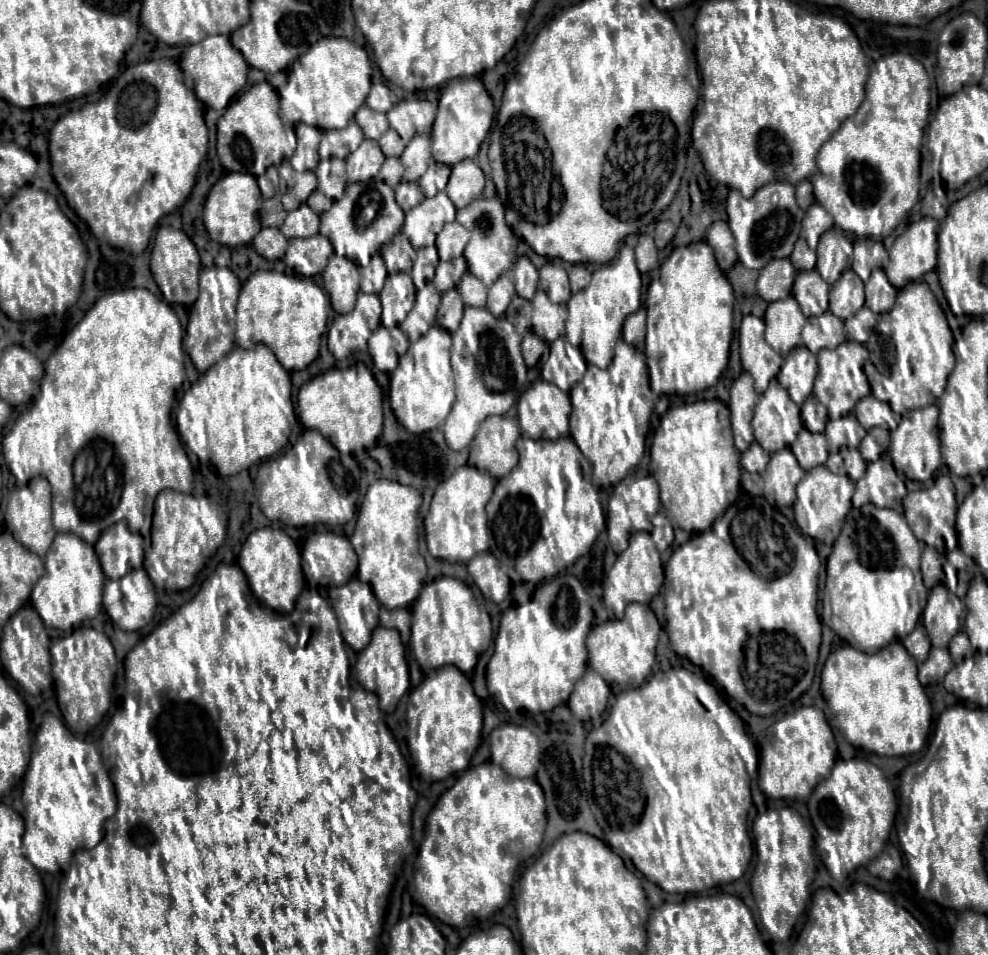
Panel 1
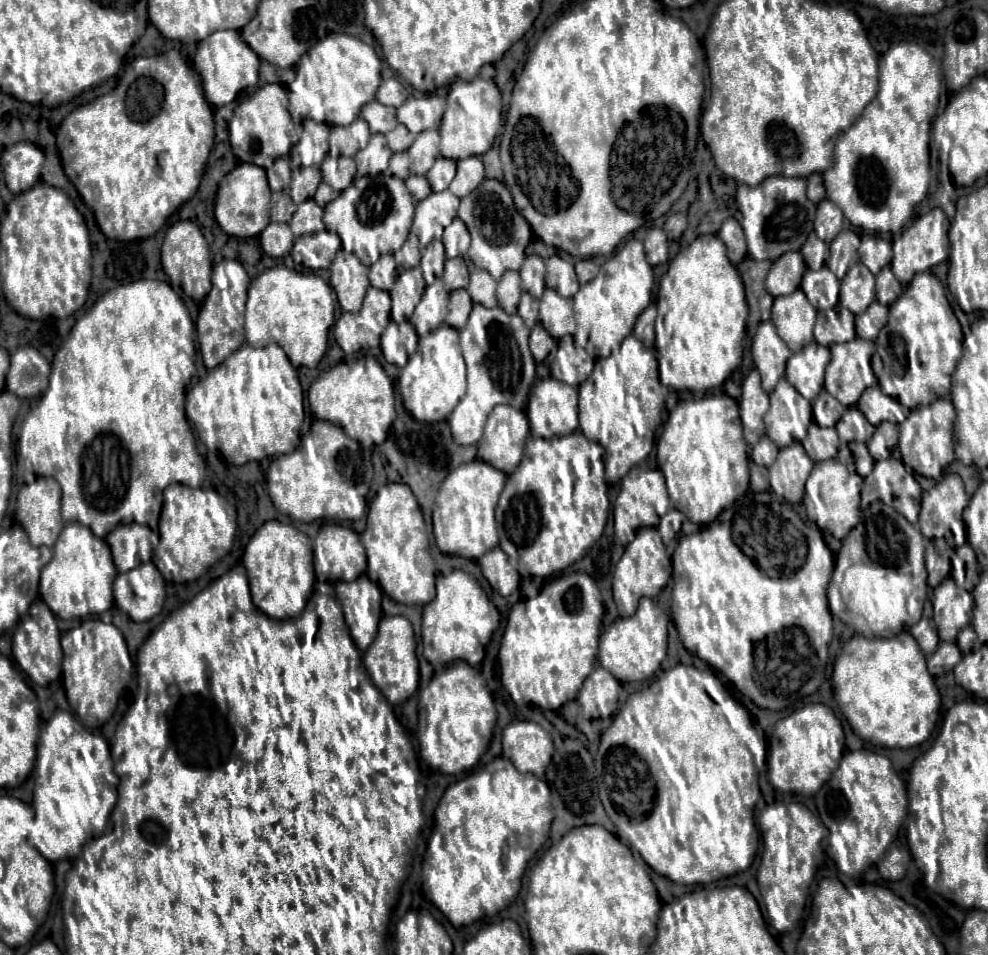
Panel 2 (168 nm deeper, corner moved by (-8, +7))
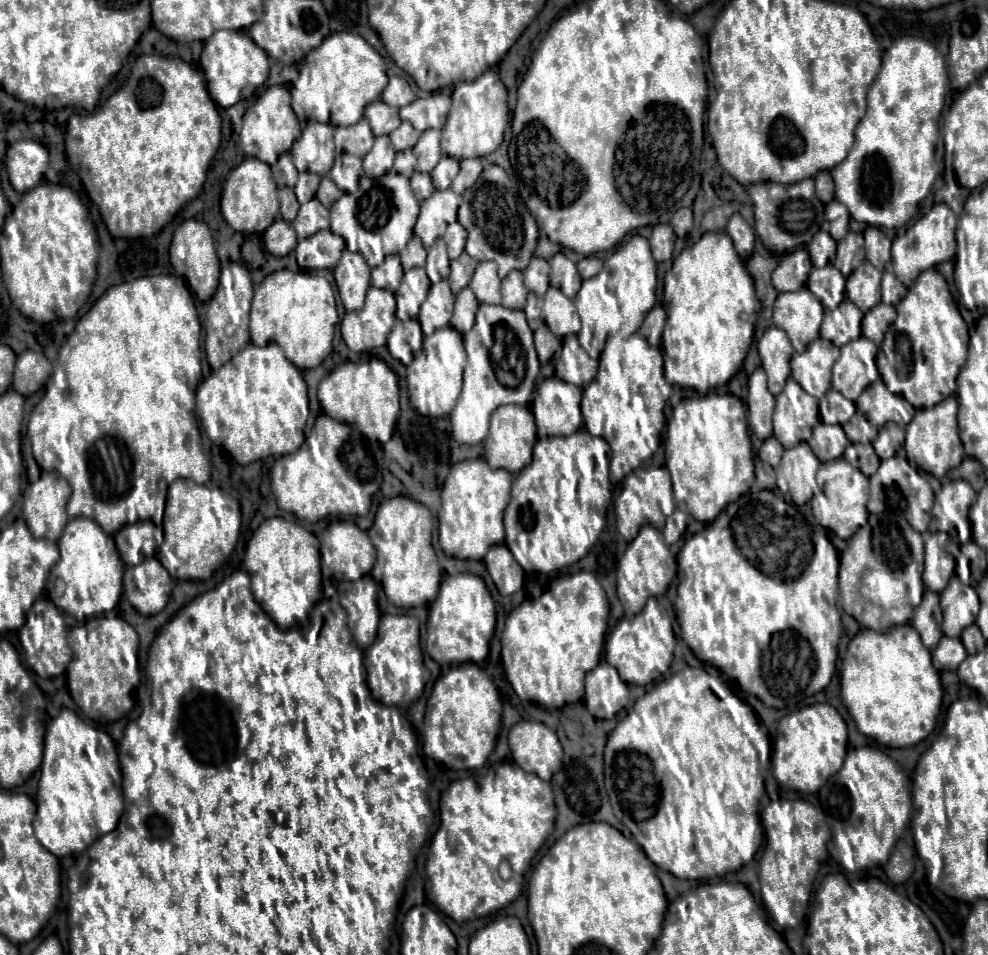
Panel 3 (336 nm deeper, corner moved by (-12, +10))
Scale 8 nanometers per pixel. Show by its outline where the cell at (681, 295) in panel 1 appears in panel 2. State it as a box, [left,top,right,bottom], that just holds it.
[655,235,749,392]

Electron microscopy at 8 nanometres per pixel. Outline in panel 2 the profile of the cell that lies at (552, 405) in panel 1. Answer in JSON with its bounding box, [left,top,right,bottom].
[527,377,577,437]

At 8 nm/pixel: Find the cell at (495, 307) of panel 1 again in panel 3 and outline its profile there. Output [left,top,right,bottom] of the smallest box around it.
[501,272,527,310]

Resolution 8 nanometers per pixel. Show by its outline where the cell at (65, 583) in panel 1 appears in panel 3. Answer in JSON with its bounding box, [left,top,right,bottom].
[47,518,123,620]

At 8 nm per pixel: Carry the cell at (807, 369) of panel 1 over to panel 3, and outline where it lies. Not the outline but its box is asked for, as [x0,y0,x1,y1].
[791,340,839,398]

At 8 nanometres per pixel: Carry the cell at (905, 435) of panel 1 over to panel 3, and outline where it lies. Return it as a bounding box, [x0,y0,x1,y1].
[905,396,963,478]

